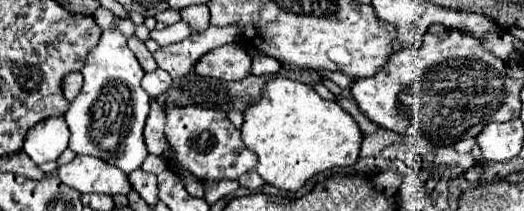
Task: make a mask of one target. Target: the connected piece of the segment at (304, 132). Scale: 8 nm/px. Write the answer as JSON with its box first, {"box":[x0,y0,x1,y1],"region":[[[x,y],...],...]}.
{"box":[242,77,364,191],"region":[[[276,77],[266,85],[260,101],[244,111],[242,139],[258,155],[256,171],[266,183],[284,191],[298,191],[322,171],[354,165],[364,133],[348,111],[322,99],[310,85]]]}

